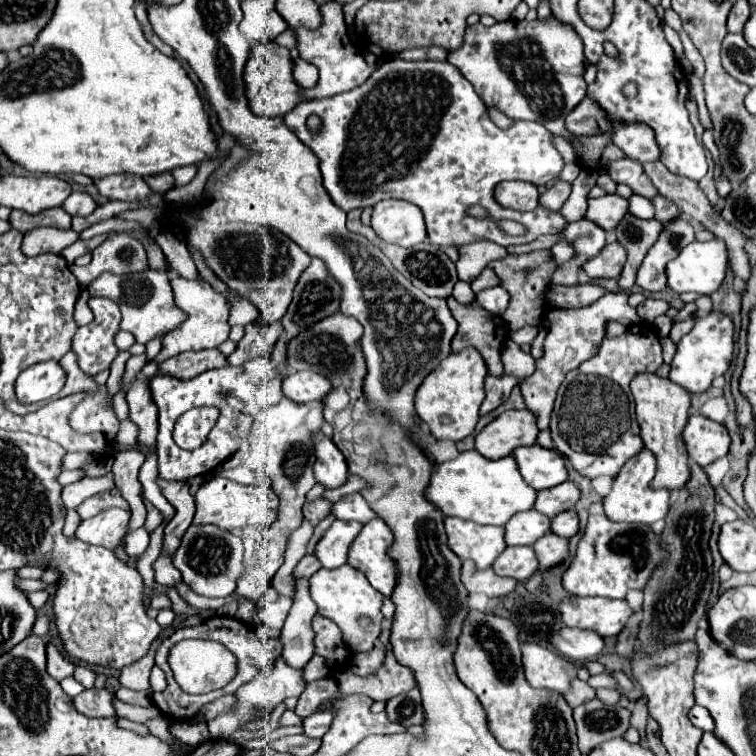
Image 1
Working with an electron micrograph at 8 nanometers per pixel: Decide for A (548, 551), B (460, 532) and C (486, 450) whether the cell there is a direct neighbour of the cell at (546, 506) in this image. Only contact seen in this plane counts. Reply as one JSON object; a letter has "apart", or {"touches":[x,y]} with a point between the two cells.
{"A":"apart","B":"apart","C":"apart"}

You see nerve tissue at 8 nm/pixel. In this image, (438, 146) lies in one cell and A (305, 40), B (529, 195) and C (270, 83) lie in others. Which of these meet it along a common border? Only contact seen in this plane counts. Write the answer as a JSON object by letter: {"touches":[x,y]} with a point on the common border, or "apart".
{"A":{"touches":[341,93]},"B":{"touches":[512,208]},"C":{"touches":[293,108]}}

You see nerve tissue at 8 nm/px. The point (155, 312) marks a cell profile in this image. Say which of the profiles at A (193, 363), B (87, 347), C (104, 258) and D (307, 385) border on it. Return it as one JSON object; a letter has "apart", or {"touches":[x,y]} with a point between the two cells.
{"A":"apart","B":{"touches":[114,302]},"C":{"touches":[117,273]},"D":"apart"}

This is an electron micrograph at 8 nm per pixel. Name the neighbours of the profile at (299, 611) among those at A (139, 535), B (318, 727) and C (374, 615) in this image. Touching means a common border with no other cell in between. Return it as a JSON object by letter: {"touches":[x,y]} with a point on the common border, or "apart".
{"A":"apart","B":"apart","C":{"touches":[310,596]}}

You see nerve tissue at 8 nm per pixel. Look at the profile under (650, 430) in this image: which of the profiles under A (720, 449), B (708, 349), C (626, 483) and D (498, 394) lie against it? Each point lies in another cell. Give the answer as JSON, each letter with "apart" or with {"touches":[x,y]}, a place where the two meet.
{"A":{"touches":[683,439]},"B":{"touches":[679,385]},"C":{"touches":[655,472]},"D":"apart"}

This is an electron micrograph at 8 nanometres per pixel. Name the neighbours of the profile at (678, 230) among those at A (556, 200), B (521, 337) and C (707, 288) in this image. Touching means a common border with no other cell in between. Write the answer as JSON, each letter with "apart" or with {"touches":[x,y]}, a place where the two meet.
{"A":"apart","B":"apart","C":{"touches":[674,258]}}

